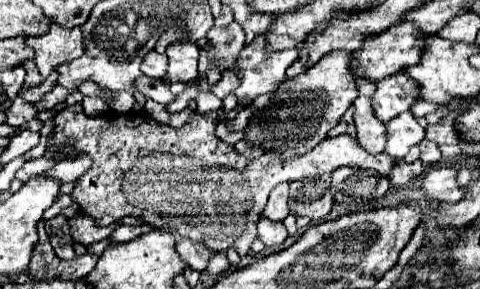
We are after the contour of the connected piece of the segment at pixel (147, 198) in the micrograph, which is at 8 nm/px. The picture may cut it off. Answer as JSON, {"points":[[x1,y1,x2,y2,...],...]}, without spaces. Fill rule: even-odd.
{"points":[[70,105,54,115,52,159,58,163,74,155,92,157,92,167,74,181,70,197,96,225,110,225,130,215,156,229,200,241,218,253,232,247,242,257,248,255,256,239,256,223,270,191,278,183,320,177,338,167,374,169,382,177,388,177,396,163,386,153,366,153,350,135,328,137,306,155,288,161,282,161,274,151,264,153,256,161,248,161,216,137,216,123,216,111,206,115,194,113,184,127,172,129,146,113,88,117,82,105],[66,145,68,151,62,151]]}

